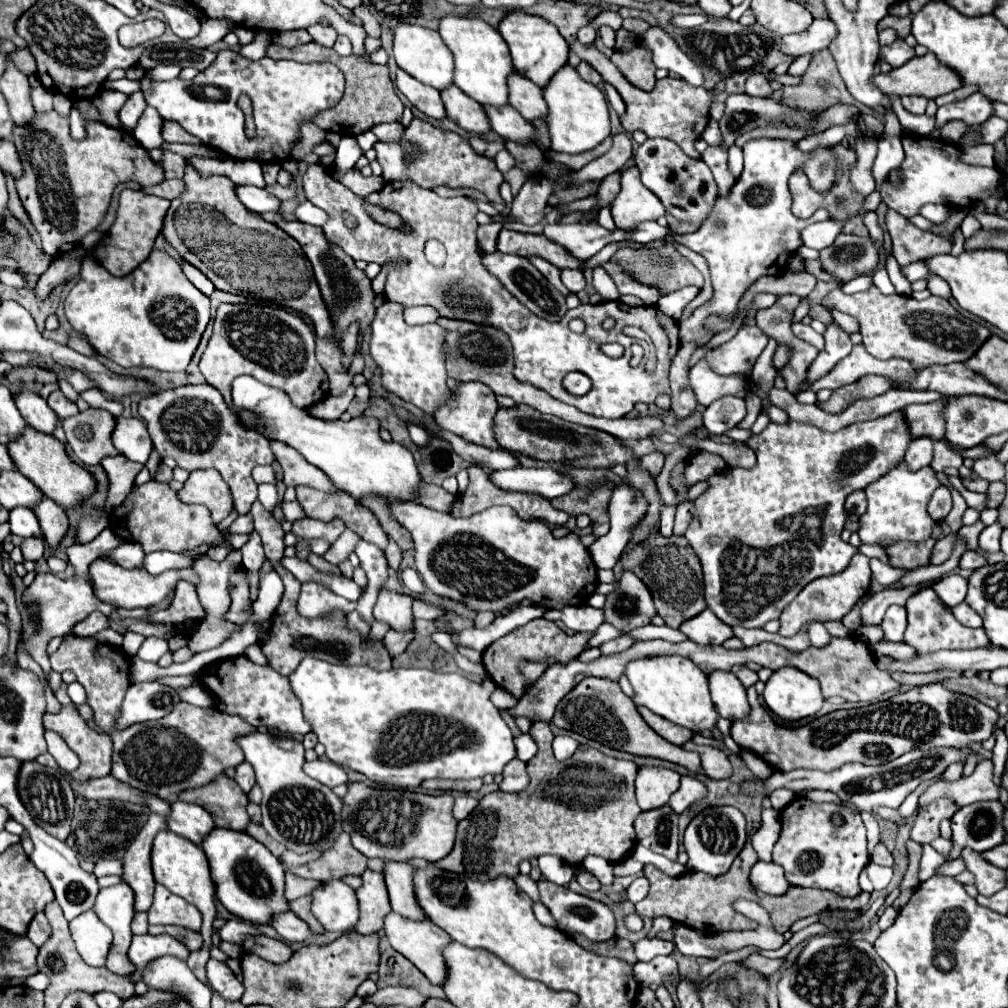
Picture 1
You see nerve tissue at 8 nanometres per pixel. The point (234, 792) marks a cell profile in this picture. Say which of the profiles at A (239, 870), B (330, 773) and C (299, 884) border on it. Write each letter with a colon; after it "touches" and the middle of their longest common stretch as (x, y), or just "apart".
A: touches (229, 829)
B: apart
C: apart

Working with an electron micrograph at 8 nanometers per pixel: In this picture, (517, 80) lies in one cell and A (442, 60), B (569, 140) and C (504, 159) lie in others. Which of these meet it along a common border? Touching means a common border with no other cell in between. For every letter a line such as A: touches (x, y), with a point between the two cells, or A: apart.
A: apart
B: touches (545, 102)
C: apart

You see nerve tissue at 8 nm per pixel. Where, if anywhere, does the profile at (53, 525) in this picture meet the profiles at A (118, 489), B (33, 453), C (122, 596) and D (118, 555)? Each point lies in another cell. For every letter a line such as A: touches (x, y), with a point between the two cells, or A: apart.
A: apart
B: touches (55, 502)
C: apart
D: apart

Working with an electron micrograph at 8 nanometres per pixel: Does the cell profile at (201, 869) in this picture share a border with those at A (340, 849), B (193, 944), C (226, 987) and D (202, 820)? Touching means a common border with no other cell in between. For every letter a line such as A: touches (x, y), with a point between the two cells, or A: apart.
A: apart
B: touches (202, 943)
C: touches (205, 968)
D: touches (182, 837)

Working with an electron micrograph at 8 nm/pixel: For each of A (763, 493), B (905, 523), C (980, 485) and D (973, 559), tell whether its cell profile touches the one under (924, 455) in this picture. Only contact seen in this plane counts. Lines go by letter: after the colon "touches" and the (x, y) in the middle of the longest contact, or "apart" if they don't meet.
A: touches (906, 449)
B: touches (914, 470)
C: apart
D: apart

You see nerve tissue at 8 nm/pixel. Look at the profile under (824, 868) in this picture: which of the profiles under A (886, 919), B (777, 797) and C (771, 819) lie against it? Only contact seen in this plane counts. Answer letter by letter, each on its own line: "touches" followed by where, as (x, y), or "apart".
A: apart
B: touches (789, 803)
C: touches (778, 836)

